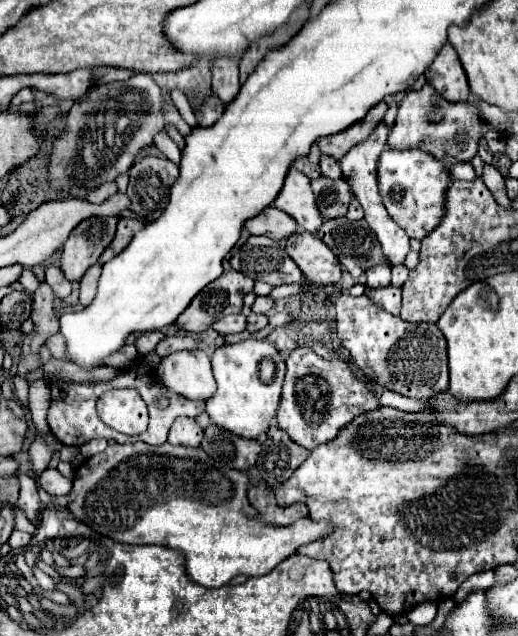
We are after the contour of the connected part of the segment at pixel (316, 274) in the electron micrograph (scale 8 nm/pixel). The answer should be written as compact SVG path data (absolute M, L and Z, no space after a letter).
M293 233L285 241L289 257L299 265L311 285L337 285L341 265L333 251L313 233Z

